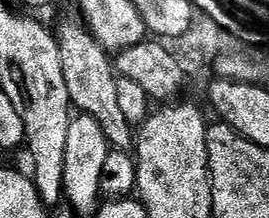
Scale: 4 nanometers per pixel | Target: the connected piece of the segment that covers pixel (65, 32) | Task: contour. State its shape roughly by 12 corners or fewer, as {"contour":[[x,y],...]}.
{"contour":[[82,22],[57,27],[65,89],[108,148],[131,151],[113,59]]}

